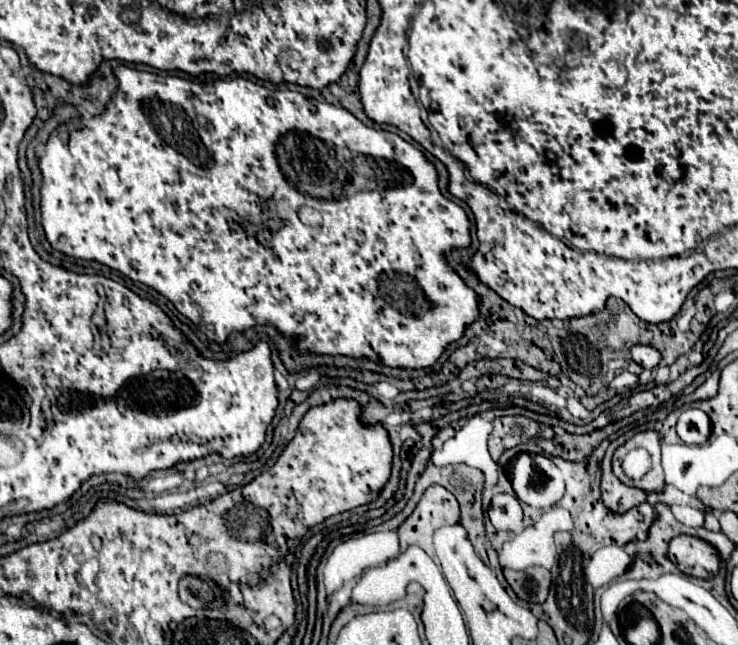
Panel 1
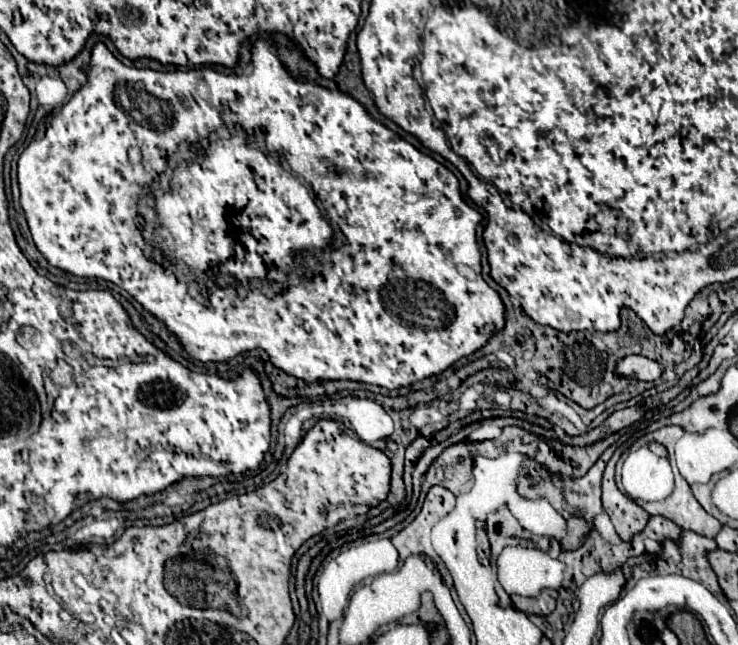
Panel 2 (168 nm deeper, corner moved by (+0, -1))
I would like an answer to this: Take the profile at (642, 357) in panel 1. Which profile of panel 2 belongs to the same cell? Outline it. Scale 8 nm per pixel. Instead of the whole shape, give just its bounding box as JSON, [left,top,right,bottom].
[616,356,662,382]

